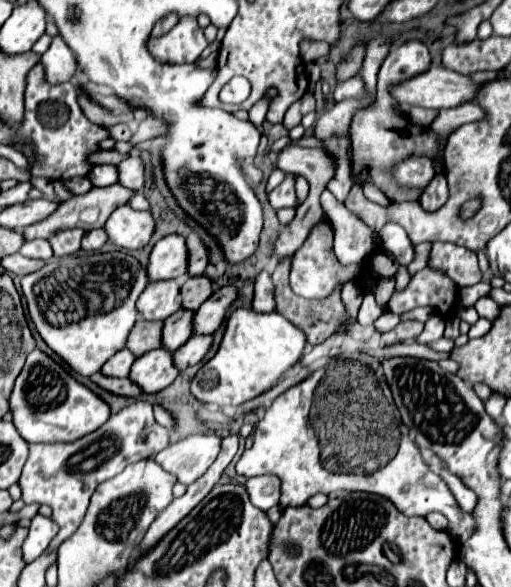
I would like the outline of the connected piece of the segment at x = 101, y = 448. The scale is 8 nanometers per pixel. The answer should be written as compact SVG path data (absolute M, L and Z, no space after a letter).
M136 400L134 404L122 408L106 424L102 424L92 434L78 438L76 442L54 442L54 444L30 444L30 456L24 464L20 476L22 500L26 504L38 502L52 508L52 520L58 524L58 534L46 548L46 552L56 550L82 522L90 496L96 486L104 480L118 476L128 464L146 460L164 446L170 444L168 430L156 424L152 416L152 404L146 400Z

